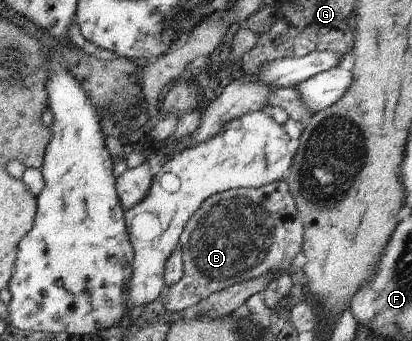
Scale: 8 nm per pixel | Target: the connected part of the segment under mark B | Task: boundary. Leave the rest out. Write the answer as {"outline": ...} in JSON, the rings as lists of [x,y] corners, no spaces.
{"outline":[[[275,181],[273,184],[256,189],[229,189],[213,195],[194,213],[182,233],[180,248],[184,260],[182,279],[169,287],[166,298],[156,301],[154,310],[168,317],[189,306],[195,306],[215,291],[232,287],[234,284],[259,279],[270,273],[279,273],[279,277],[283,272],[289,273],[293,268],[293,259],[301,252],[303,244],[301,219],[295,198],[288,189],[286,181]]]}

